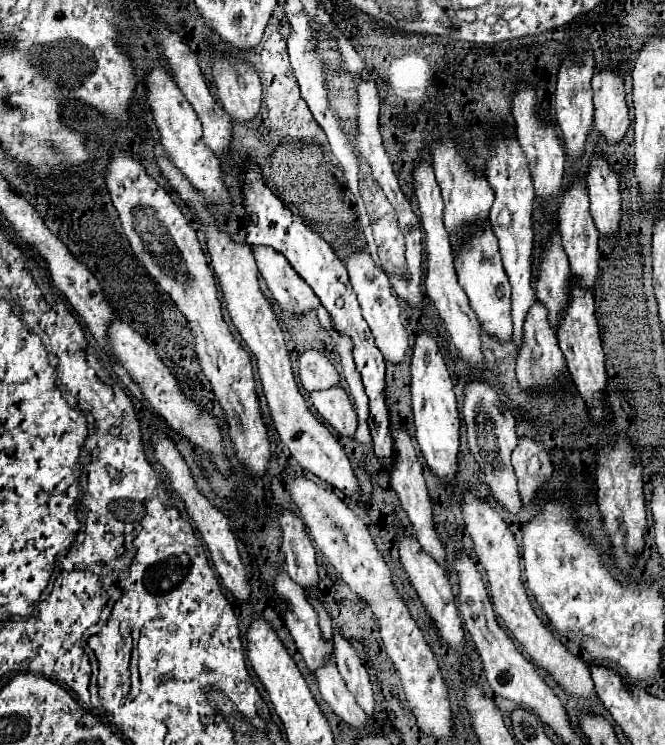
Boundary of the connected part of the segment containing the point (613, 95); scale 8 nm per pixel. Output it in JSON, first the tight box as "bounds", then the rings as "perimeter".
{"bounds":[592,69,630,143],"perimeter":[[[616,69],[598,71],[592,77],[594,89],[594,127],[608,141],[618,143],[630,125],[622,73]]]}

